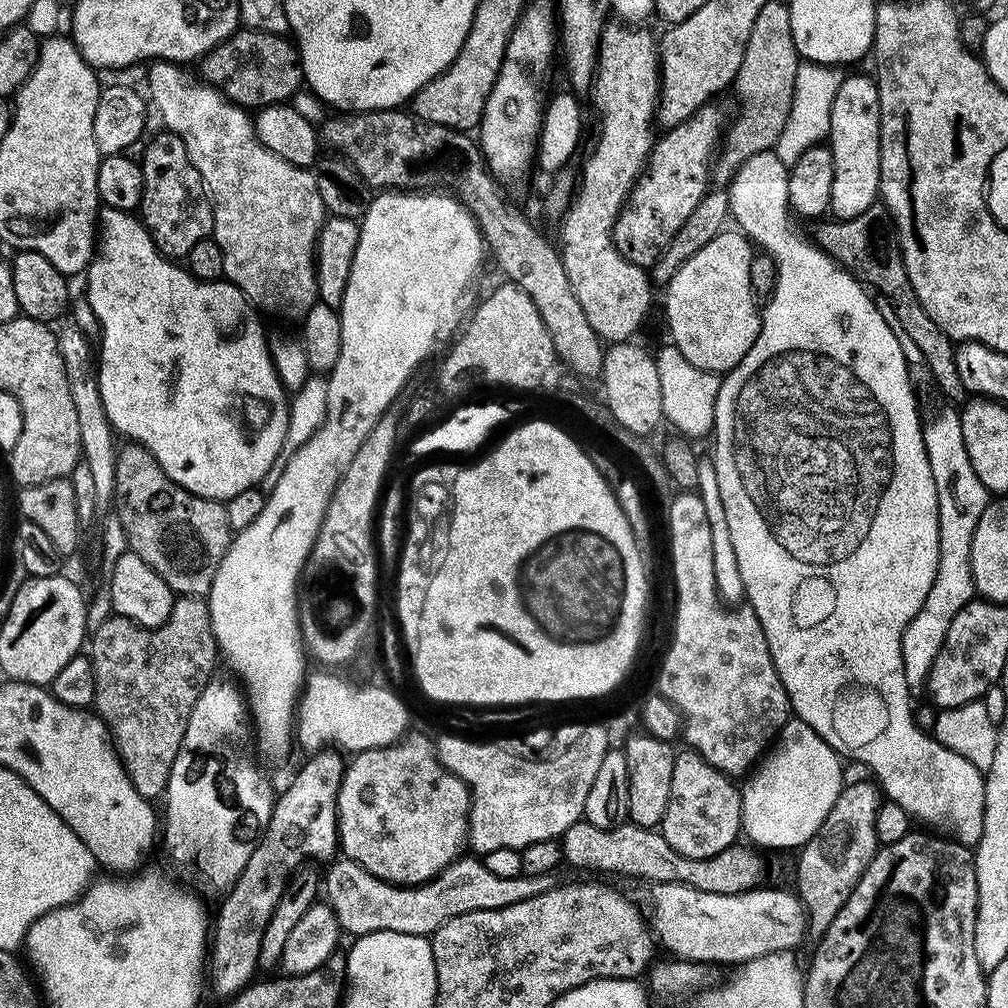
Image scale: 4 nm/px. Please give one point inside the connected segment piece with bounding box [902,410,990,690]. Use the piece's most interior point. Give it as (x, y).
(961, 498)

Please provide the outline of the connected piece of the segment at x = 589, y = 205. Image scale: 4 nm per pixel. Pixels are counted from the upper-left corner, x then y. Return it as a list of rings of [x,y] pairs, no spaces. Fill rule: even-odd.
[[[620,20],[605,24],[600,35],[596,79],[590,89],[591,96],[595,108],[602,112],[600,132],[594,150],[584,162],[582,186],[580,188],[579,185],[561,219],[558,251],[575,297],[587,315],[587,321],[601,341],[611,344],[629,341],[645,320],[652,304],[652,280],[649,273],[617,250],[612,232],[628,195],[645,169],[656,141],[655,134],[652,134],[652,124],[660,99],[660,50],[655,35],[652,36],[644,26],[632,27]]]

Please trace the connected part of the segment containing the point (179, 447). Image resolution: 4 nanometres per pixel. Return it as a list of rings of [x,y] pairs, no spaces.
[[[101,207],[98,212],[98,243],[94,248],[94,255],[86,269],[88,276],[87,307],[92,309],[92,314],[100,328],[100,374],[98,383],[100,388],[102,406],[105,408],[106,418],[109,419],[113,429],[129,441],[143,444],[146,450],[162,466],[162,470],[178,486],[190,490],[195,496],[230,501],[235,495],[242,493],[247,488],[255,488],[261,483],[264,475],[275,460],[283,453],[284,439],[286,438],[288,417],[289,393],[282,381],[279,380],[275,367],[272,365],[271,354],[268,350],[269,337],[264,334],[260,325],[261,317],[257,309],[244,297],[242,290],[227,280],[200,280],[193,276],[187,267],[180,268],[175,259],[163,256],[156,248],[148,228],[139,215],[113,208]]]

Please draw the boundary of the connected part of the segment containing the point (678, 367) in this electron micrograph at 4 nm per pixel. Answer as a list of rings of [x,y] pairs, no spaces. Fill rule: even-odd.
[[[675,346],[667,347],[660,353],[656,352],[654,356],[659,385],[662,386],[663,419],[672,423],[680,431],[681,437],[704,436],[707,432],[709,435],[716,426],[716,403],[721,377],[717,373],[694,366],[694,362],[690,362],[690,358],[686,358],[686,354],[682,354],[682,350]]]

